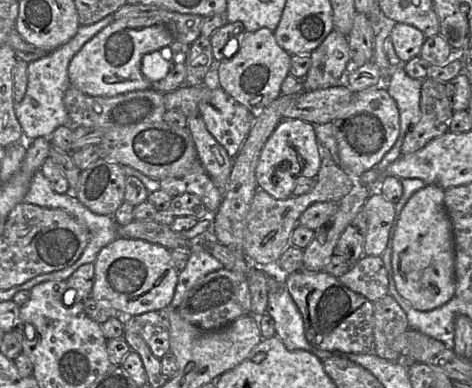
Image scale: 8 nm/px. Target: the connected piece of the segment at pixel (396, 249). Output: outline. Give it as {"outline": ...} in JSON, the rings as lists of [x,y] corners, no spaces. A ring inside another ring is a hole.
{"outline":[[[426,185],[414,192],[402,208],[393,238],[391,265],[398,293],[414,309],[430,311],[444,305],[455,296],[455,246],[442,188]]]}

